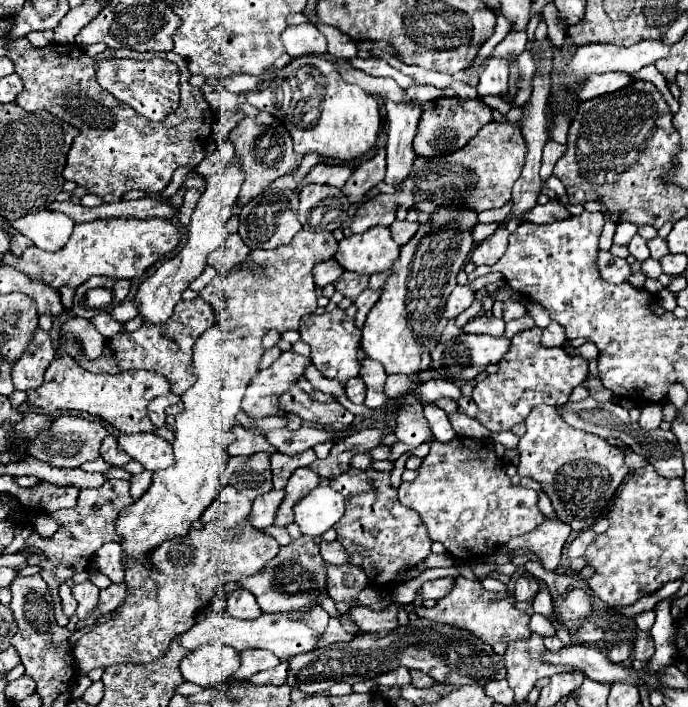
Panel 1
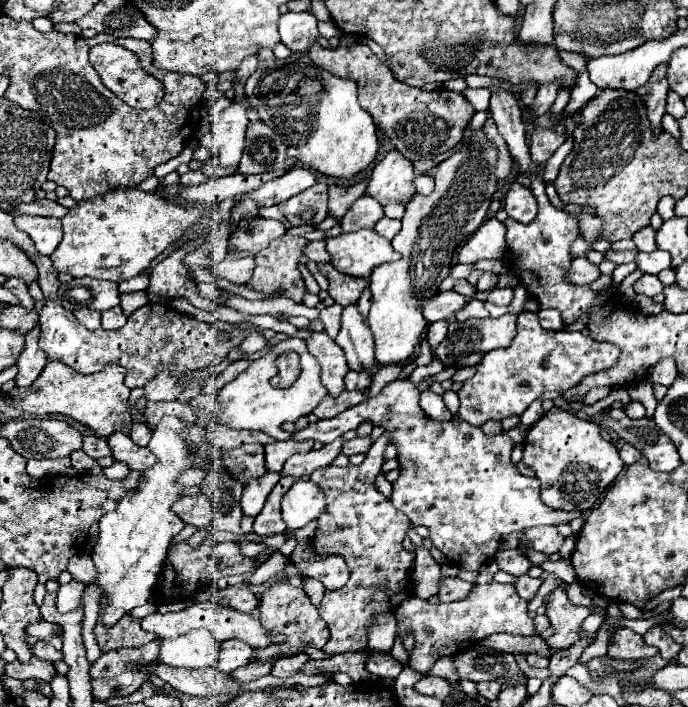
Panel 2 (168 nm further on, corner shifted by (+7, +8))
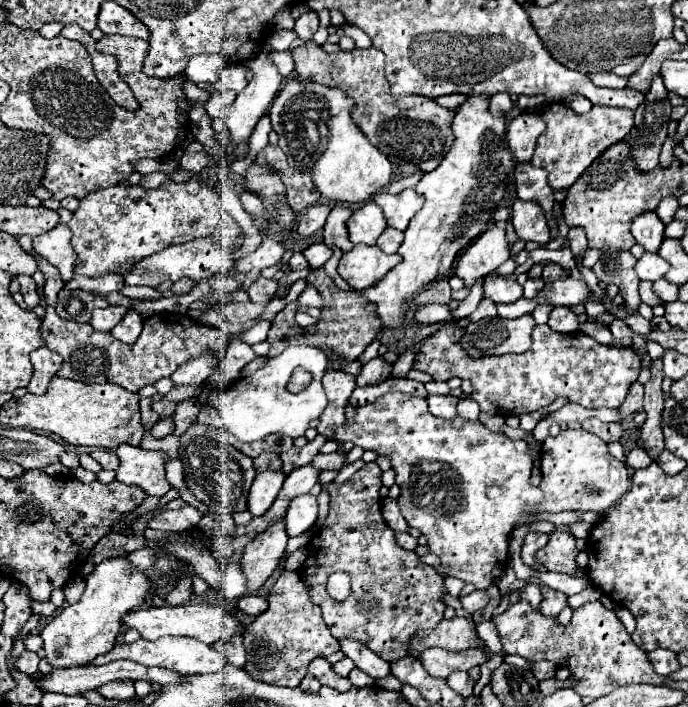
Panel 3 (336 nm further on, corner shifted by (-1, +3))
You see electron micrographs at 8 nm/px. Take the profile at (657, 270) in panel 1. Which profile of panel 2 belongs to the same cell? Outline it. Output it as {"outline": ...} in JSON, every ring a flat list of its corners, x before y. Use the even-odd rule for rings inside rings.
{"outline":[[635,261,630,263,619,265,613,272,612,278,614,283,620,284,624,278,626,278,630,273,637,269]]}

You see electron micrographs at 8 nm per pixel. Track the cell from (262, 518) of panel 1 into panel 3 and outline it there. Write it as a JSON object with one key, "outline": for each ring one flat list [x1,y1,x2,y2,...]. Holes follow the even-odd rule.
{"outline":[[262,472,254,478,248,494,248,510,252,516,264,516,276,500,286,476,282,472]]}

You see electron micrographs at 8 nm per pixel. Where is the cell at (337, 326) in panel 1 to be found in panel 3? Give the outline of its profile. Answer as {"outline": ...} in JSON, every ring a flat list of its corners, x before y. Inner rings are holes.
{"outline":[[330,366,330,370,326,370,322,382,324,382,324,390,328,394,328,406,326,406,324,414,320,416,320,424,316,430,320,434,324,434,328,440,332,440,330,428,338,426,346,420,344,410,346,410,352,390,356,388,356,382,354,382,352,374,340,370,340,368,334,368,334,366]]}

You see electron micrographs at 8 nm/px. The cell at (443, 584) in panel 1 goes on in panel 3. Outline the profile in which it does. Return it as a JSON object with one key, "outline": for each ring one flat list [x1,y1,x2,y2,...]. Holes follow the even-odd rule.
{"outline":[[474,590,472,594,466,594,466,596,460,596,460,602,462,602,462,608,470,614,474,614,476,610,484,608,488,604,488,596,484,590]]}

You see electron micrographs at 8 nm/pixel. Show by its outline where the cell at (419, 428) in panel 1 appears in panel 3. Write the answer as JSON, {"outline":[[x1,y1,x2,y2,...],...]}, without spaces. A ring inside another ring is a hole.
{"outline":[[366,464,342,486,336,482,326,484,324,488,330,494,330,512,318,534,308,544,308,558,300,568,300,578,308,586,312,602,322,608,322,618,330,628,336,640,352,638,366,644,374,654,386,662,394,662,406,656,408,638,420,628,434,628,444,618,444,580,428,564,420,562,416,552,404,550,396,544,396,532,386,524,380,512,380,488,382,488,382,470,378,464],[334,572,348,572,352,576,352,594,344,602,336,602,326,594,326,580]]}

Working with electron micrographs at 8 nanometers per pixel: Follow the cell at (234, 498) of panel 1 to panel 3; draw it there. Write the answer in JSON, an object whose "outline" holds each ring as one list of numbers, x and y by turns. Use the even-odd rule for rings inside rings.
{"outline":[[186,506,182,510,166,510,166,512,160,512,156,518,152,518,148,522,150,528,154,530,168,530,168,532,188,532,188,530,194,530,200,522,204,514,194,508,194,506]]}

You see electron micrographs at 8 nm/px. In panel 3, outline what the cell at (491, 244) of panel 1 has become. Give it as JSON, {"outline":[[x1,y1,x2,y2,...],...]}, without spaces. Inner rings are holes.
{"outline":[[492,226,482,232,472,246,464,250,456,266,456,276,460,276,470,288,476,278,494,272,508,258,510,248,506,242,506,230]]}

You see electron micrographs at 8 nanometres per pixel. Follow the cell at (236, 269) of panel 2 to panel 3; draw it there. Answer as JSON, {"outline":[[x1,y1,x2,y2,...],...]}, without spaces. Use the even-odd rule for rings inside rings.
{"outline":[[258,278,258,280,254,280,246,288,246,292,248,292,248,296,250,296,252,302,270,302,272,296,274,296,274,292,276,292,276,288,278,288,278,282,276,280]]}

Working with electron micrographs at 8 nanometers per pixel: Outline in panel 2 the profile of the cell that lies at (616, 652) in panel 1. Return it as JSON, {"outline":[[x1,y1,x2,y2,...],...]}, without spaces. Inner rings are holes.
{"outline":[[618,629,614,633,614,645,608,647,608,655,612,659,648,659,656,653,658,647,646,645,644,639,630,629]]}

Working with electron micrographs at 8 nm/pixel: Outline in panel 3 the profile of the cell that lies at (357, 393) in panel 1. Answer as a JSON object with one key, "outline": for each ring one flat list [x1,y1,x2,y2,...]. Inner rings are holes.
{"outline":[[374,358,366,364,362,364,360,374,356,376,356,386,374,386,384,380,388,380,392,374,392,364,388,364,382,358]]}

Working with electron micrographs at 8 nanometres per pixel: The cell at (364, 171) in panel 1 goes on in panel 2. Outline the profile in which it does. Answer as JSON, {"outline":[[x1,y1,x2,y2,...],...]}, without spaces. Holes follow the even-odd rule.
{"outline":[[368,179,352,185,352,187,330,185,328,187,328,215,340,223,344,213,352,207,352,203,366,193,366,185,368,185]]}

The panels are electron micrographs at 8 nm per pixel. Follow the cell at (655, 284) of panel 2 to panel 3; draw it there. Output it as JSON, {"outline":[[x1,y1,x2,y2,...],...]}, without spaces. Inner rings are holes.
{"outline":[[640,282,640,298,642,302,646,302,648,306,658,306,658,304,664,304,652,290,652,282]]}

